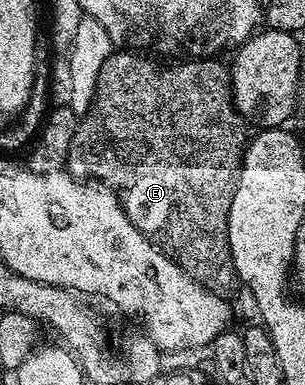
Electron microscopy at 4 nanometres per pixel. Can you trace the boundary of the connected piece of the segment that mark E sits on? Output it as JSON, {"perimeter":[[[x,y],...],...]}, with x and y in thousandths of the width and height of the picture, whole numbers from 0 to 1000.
{"perimeter":[[[597,148],[580,158],[534,158],[531,231],[479,231],[479,242],[492,242],[492,304],[420,309],[407,377],[374,377],[354,382],[361,392],[328,387],[302,397],[328,408],[328,418],[308,418],[315,429],[295,418],[295,392],[275,392],[295,387],[289,377],[236,377],[243,397],[236,408],[216,408],[213,442],[246,465],[318,470],[338,486],[357,486],[384,504],[433,584],[446,584],[472,616],[495,621],[659,745],[679,745],[705,766],[754,771],[767,753],[784,753],[787,738],[748,626],[748,564],[793,447],[793,395],[813,369],[813,319],[767,278],[767,247],[754,236],[754,177],[728,158],[715,148]]]}

